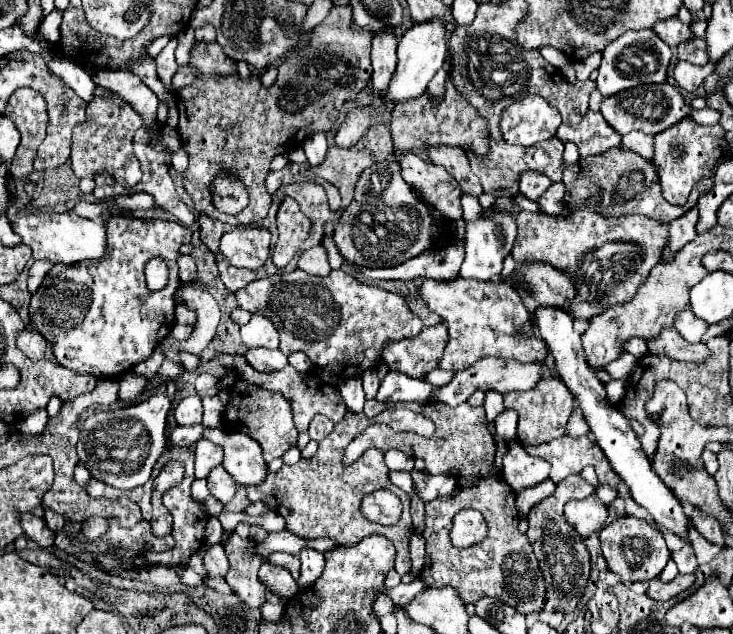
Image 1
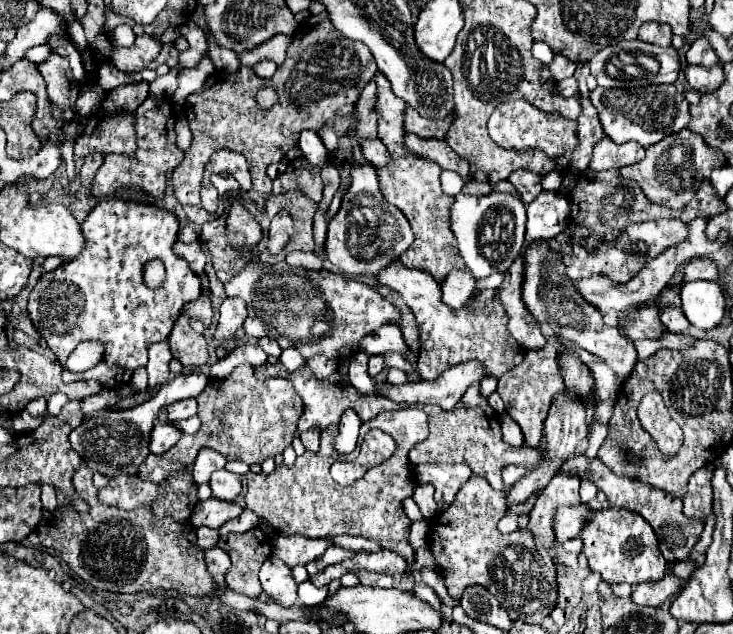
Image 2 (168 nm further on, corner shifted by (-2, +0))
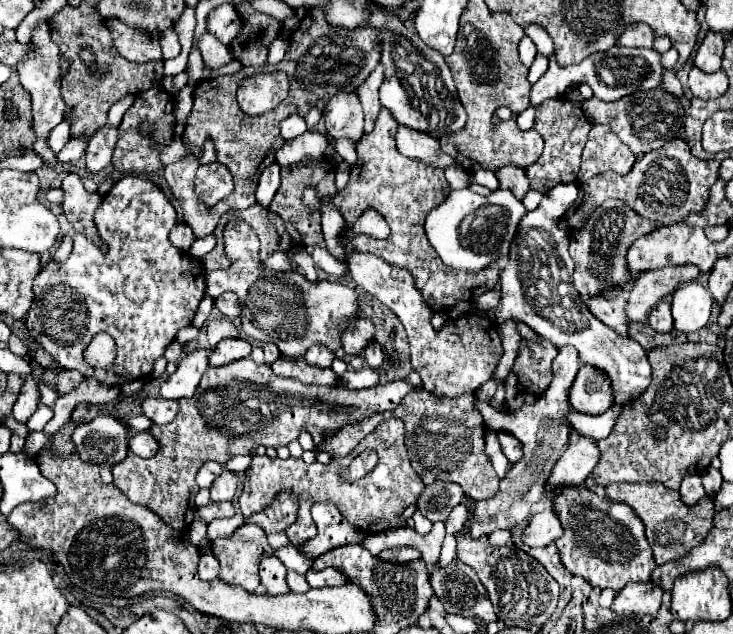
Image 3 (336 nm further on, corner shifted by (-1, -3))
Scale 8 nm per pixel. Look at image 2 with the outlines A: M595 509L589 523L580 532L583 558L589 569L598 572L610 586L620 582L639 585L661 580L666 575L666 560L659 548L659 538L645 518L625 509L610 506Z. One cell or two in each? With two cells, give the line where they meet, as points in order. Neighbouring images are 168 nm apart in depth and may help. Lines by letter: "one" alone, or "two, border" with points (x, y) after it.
A: one

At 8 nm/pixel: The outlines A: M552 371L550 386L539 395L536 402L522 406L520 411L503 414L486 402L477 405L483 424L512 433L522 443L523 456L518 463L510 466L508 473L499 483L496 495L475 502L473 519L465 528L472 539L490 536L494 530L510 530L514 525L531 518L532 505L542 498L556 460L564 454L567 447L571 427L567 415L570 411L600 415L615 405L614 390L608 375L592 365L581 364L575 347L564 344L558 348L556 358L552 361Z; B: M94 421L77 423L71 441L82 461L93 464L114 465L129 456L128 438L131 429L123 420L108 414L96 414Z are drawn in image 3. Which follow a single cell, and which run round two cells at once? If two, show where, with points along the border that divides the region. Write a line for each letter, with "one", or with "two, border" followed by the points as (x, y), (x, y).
A: two, border (581, 364), (567, 388), (567, 401), (573, 410)
B: one

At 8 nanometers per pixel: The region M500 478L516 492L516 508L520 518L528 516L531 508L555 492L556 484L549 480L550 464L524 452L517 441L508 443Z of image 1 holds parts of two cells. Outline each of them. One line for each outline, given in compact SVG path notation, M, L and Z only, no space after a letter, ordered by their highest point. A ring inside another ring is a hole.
M519 441L508 443L502 466L500 478L516 493L543 483L550 474L550 464L524 452Z
M545 479L543 483L535 487L526 488L516 493L516 508L520 518L528 516L531 508L555 492L556 484L552 480Z

